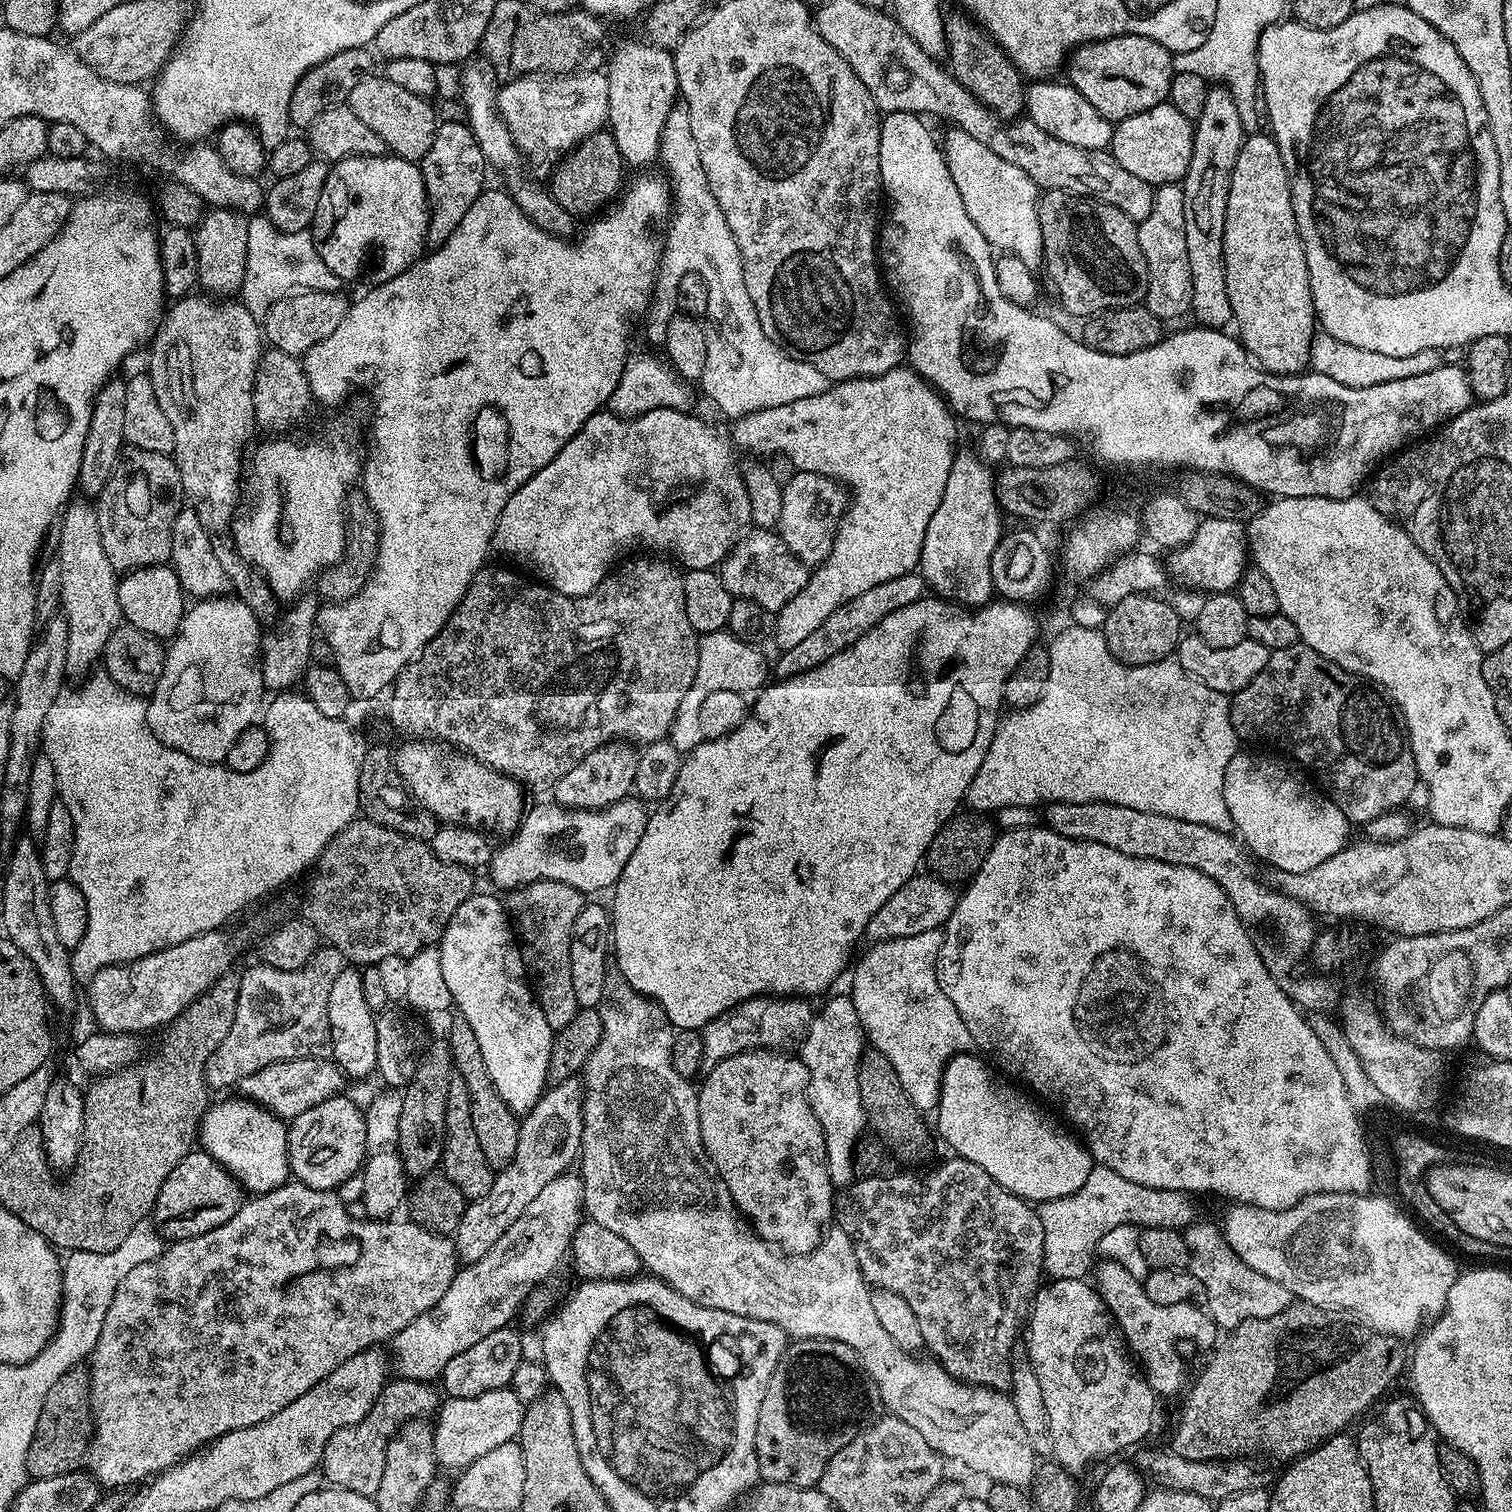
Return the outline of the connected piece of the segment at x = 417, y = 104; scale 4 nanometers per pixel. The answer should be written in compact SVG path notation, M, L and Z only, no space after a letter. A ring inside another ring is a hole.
M369 74L358 82L358 86L354 86L354 90L350 90L346 107L354 110L359 120L366 122L366 126L370 126L370 130L382 138L391 155L419 162L424 159L426 150L430 150L438 127L432 102L431 99L412 94L406 90L406 86L398 86L398 82L387 80L383 74Z

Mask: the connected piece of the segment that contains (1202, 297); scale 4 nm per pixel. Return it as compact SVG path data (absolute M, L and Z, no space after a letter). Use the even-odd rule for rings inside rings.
M1225 86L1209 87L1206 107L1194 121L1194 150L1182 181L1186 206L1186 254L1190 254L1192 275L1190 312L1205 328L1220 330L1234 320L1224 269L1224 227L1230 178L1234 162L1238 162L1238 150L1242 150L1245 139L1246 133L1231 90Z

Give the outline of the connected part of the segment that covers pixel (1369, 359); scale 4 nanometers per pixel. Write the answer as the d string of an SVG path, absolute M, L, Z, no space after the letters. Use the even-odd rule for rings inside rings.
M1317 331L1310 346L1308 359L1311 371L1326 374L1326 378L1334 378L1334 382L1342 382L1342 386L1365 388L1378 386L1382 382L1398 382L1398 378L1418 378L1418 374L1430 374L1430 370L1438 370L1442 363L1441 349L1418 350L1418 354L1410 354L1406 358L1393 358L1390 354L1378 354L1374 350L1362 350L1362 346L1350 346L1350 342L1338 342L1329 332Z

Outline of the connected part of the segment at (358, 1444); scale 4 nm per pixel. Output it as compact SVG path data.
M389 1379L370 1414L366 1414L362 1422L343 1428L330 1438L322 1461L323 1479L333 1488L375 1497L378 1482L382 1482L382 1470L386 1466L388 1443L412 1420L424 1420L437 1415L442 1396L432 1388L435 1387L426 1380Z

